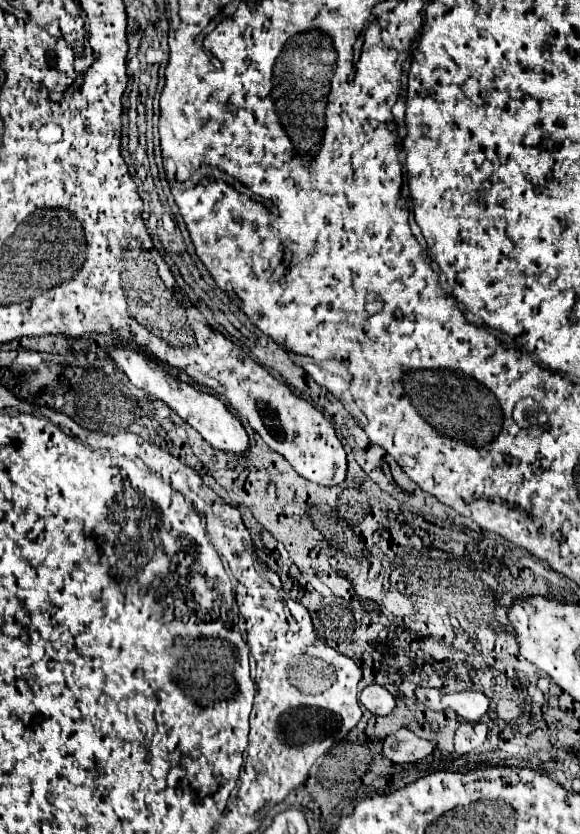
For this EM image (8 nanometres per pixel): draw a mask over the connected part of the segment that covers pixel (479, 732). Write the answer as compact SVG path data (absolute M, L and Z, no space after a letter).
M478 721L478 723L462 723L454 735L454 749L458 755L464 755L472 751L474 747L482 745L488 733L488 725Z

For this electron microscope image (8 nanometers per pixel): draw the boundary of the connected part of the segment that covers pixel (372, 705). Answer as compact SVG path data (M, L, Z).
M368 685L360 695L362 705L376 715L386 715L394 711L394 697L380 685Z

